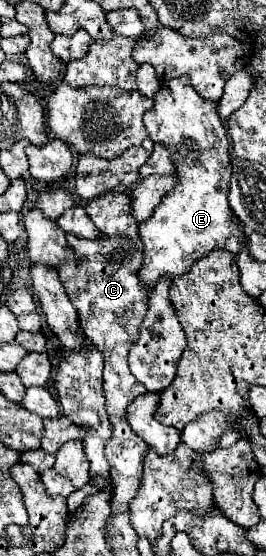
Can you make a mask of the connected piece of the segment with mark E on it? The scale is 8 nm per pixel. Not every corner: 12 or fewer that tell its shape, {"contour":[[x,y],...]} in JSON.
{"contour":[[163,82],[143,124],[179,182],[139,224],[151,286],[235,254],[217,104]]}

